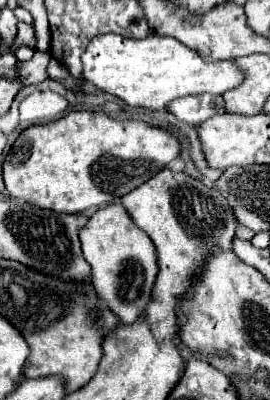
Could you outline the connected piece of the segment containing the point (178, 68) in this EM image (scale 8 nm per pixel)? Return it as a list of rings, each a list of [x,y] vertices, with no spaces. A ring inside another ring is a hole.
[[[102,34],[98,38],[92,38],[84,56],[82,56],[82,80],[94,84],[98,90],[112,94],[120,100],[124,100],[128,106],[136,108],[148,108],[148,110],[164,110],[168,102],[180,96],[190,94],[224,94],[226,90],[232,90],[242,82],[242,72],[234,66],[232,60],[226,62],[204,62],[194,50],[178,42],[170,36],[158,36],[150,34],[144,40],[136,38],[124,38],[120,34]]]

